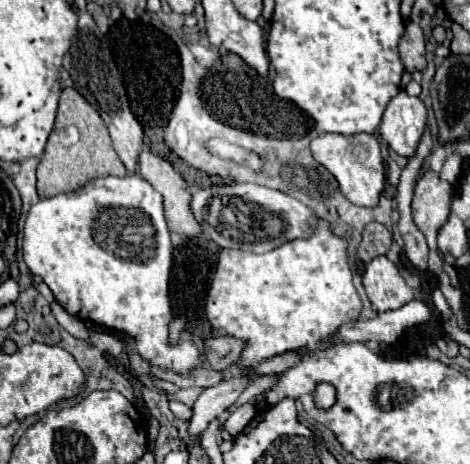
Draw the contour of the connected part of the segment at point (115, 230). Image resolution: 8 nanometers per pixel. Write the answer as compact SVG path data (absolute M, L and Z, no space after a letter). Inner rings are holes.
M103 176L87 182L71 194L39 200L31 206L25 222L22 251L29 270L43 278L57 302L73 316L123 332L139 342L139 354L153 366L189 374L199 366L199 350L185 340L183 346L169 346L169 272L174 247L163 214L163 198L141 176Z

